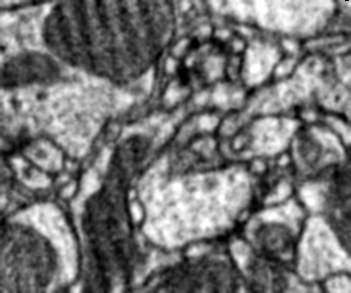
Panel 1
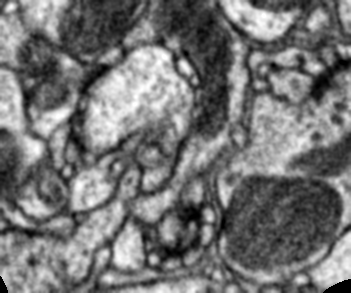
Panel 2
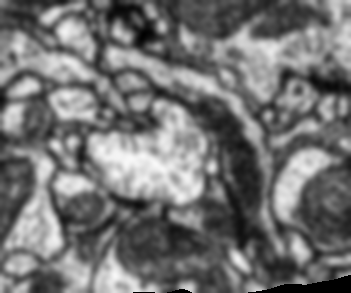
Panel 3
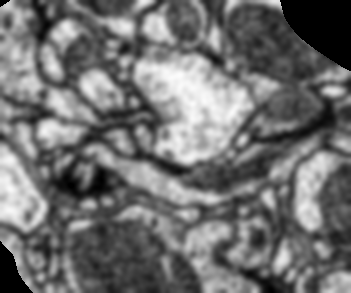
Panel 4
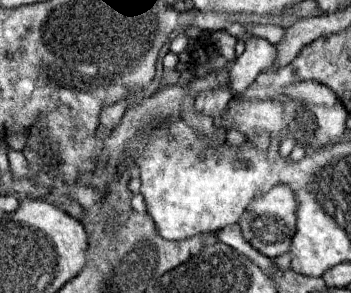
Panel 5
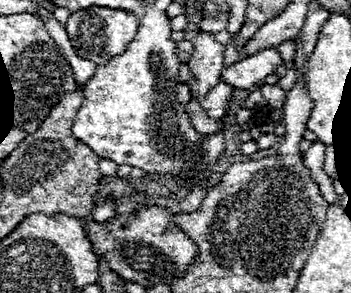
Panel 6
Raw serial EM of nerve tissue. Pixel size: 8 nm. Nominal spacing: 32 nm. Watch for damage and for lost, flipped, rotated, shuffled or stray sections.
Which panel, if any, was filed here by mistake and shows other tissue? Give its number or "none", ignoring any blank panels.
none

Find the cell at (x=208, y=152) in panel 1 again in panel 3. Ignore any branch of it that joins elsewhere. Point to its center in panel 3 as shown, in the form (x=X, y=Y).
(x=139, y=103)

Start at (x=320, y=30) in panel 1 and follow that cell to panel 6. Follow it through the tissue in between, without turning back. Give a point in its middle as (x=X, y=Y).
(x=333, y=66)

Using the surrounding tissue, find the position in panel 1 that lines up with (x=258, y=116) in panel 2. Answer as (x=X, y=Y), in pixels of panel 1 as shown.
(x=86, y=137)

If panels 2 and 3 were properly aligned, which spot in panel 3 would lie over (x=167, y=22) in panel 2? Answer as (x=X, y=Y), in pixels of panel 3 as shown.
(x=219, y=215)

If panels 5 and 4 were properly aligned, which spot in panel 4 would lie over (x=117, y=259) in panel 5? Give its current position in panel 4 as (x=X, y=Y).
(x=299, y=126)

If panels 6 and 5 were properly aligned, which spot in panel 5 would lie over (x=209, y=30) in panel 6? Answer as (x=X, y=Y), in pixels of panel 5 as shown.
(x=282, y=113)

